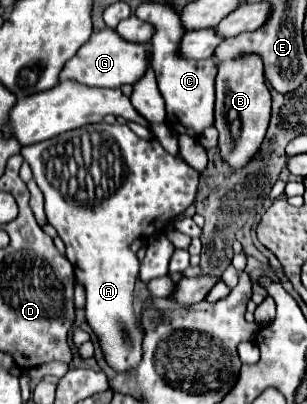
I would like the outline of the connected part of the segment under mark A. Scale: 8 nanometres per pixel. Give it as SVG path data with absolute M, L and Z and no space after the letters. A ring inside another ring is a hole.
M99 123L99 125L89 125L89 127L83 127L83 129L69 131L69 133L61 133L53 139L21 147L21 155L31 165L35 181L45 195L47 221L57 229L57 235L65 243L65 255L75 269L75 279L77 279L77 283L81 283L85 287L87 323L93 329L93 333L97 335L97 341L99 341L99 347L103 351L103 357L105 357L107 365L113 367L117 373L125 373L125 371L135 369L139 365L141 357L143 357L143 349L141 349L143 329L141 329L141 323L137 321L135 309L133 309L133 299L135 299L133 297L133 287L135 287L137 273L139 273L139 261L137 261L135 253L131 251L131 243L139 237L151 237L159 231L163 233L167 229L167 219L173 219L173 217L185 213L185 209L193 203L193 199L197 195L199 173L195 169L191 169L187 163L183 163L181 159L169 155L155 139L151 139L151 141L141 139L127 125L117 125L117 123L115 125ZM87 131L89 133L91 131L101 133L103 147L105 145L107 147L117 147L117 155L119 155L119 161L115 161L117 165L107 165L107 169L113 169L111 175L119 177L119 187L115 189L117 199L107 197L107 199L103 199L101 203L95 203L95 205L79 203L79 201L67 197L67 185L69 185L69 179L71 179L69 165L67 165L69 151L75 151L75 145L83 141Z

